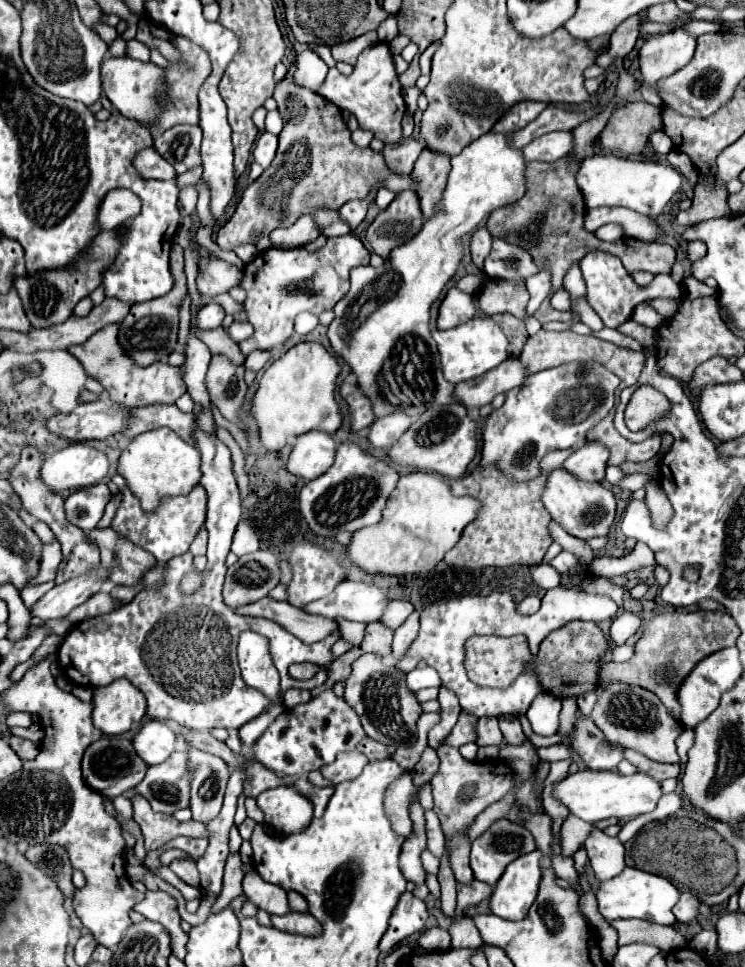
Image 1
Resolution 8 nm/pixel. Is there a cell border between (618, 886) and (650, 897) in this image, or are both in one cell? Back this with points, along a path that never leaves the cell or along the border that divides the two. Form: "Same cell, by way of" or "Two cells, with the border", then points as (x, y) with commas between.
Same cell, by way of (634, 900)

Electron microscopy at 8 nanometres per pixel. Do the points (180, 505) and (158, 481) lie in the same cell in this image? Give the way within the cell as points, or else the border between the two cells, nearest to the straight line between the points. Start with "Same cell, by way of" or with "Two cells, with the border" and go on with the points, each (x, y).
Two cells, with the border (126, 487), (139, 500), (141, 508), (146, 513), (151, 513), (160, 506), (160, 501), (168, 497), (186, 495), (196, 485), (199, 485)

